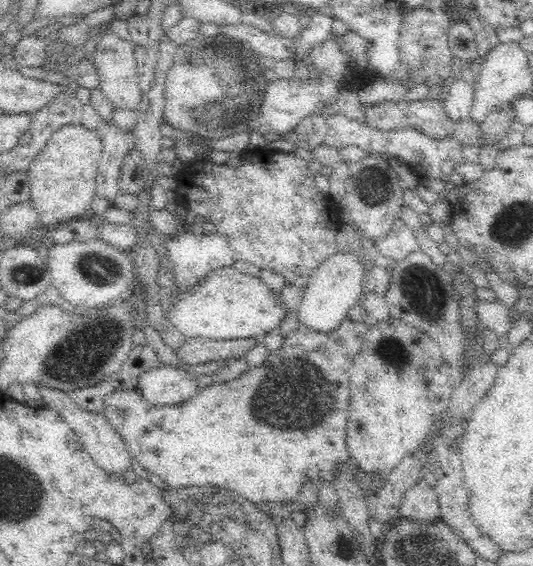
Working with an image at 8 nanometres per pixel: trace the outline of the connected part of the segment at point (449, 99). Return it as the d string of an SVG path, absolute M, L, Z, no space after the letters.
M462 73L456 76L456 80L448 90L448 96L442 102L447 118L454 121L463 121L470 117L473 105L473 83L468 76Z

